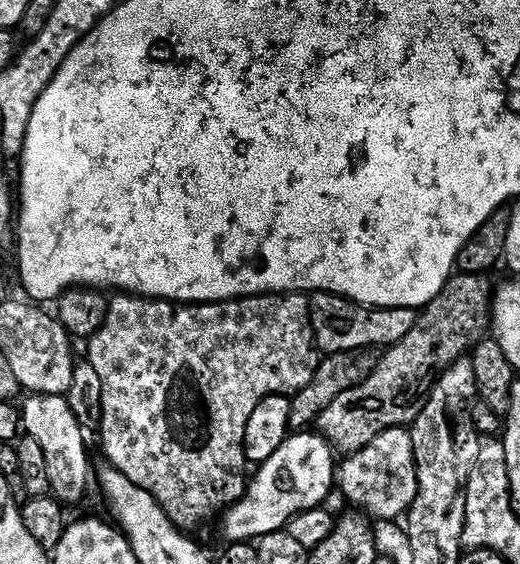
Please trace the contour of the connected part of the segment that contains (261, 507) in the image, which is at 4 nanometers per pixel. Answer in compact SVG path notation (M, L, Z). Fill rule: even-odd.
M296 432L289 436L270 460L259 463L260 471L251 475L243 498L224 511L222 521L227 541L251 543L268 534L281 533L300 513L323 507L338 478L335 457L331 444L319 432Z

